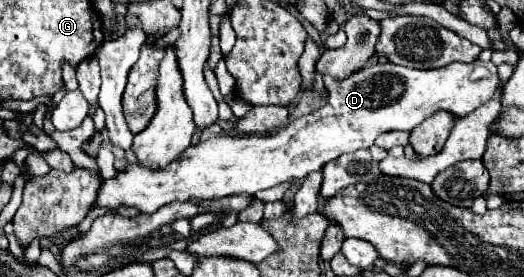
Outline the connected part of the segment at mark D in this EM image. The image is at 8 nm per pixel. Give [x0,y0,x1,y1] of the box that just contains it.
[94,62,498,214]

